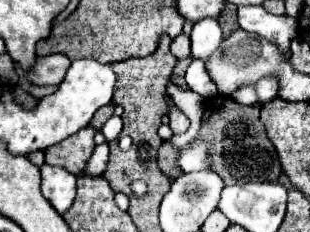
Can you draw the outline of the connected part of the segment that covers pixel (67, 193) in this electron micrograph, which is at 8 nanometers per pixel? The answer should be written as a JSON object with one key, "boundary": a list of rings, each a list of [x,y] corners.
{"boundary":[[[42,164],[42,194],[44,198],[64,214],[76,196],[76,176],[70,174],[66,168]]]}

